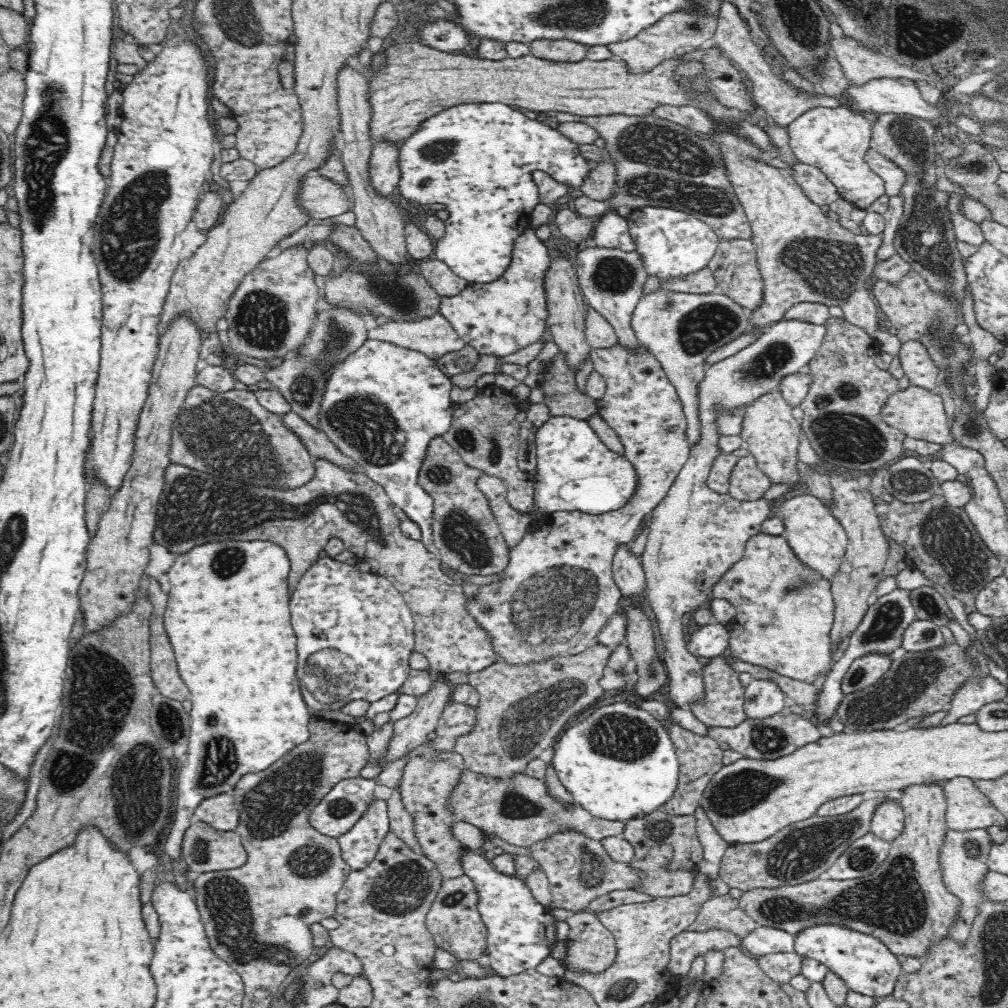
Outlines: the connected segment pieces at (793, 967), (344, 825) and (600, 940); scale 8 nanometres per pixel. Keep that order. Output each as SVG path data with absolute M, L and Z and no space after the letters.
M796 952L772 953L756 959L764 974L779 984L788 983L792 976L801 973L802 957Z
M361 777L344 779L334 784L334 788L326 792L318 804L314 804L308 823L326 836L338 838L346 834L375 799L376 784L374 779Z
M571 912L566 920L569 932L564 941L566 947L566 962L564 972L578 971L578 973L600 974L607 971L613 964L617 955L614 935L611 934L599 920L594 912Z

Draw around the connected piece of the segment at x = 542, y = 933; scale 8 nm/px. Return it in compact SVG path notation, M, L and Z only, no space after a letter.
M465 849L458 857L464 875L472 879L478 893L477 910L486 925L486 950L482 953L488 957L493 976L506 978L535 969L557 943L551 909L536 902L523 878L498 872L482 852Z

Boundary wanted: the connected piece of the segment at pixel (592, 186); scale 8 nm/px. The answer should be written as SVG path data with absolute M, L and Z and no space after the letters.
M604 158L596 163L591 162L590 166L588 177L578 190L592 200L612 197L615 194L617 176L614 164L609 159Z

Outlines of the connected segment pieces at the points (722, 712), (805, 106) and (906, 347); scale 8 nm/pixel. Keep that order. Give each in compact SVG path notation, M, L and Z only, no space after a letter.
M728 654L716 656L710 660L708 666L703 668L706 698L704 698L704 704L694 704L690 710L698 720L704 722L708 727L727 726L732 728L732 726L738 726L740 722L747 719L744 714L745 688L740 684L739 674L729 666L730 659Z
M724 1L720 5L719 19L714 32L715 46L726 54L742 72L746 72L750 82L752 82L752 98L758 108L766 110L771 122L778 125L790 124L796 120L800 114L804 114L810 108L825 106L826 108L836 108L840 106L841 100L830 97L823 92L806 92L794 88L788 81L784 81L776 71L764 61L761 54L761 47L755 43L748 30L747 23L740 17L739 9L730 1Z
M905 342L897 358L910 384L929 391L936 386L936 382L939 381L938 367L922 343Z

